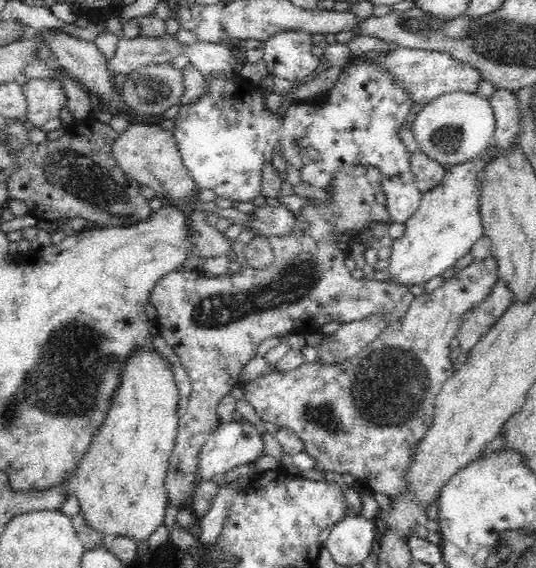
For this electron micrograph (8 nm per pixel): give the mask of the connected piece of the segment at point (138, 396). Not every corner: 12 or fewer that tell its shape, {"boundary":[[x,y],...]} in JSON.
{"boundary":[[146,345],[67,481],[87,525],[163,524],[179,398]]}

